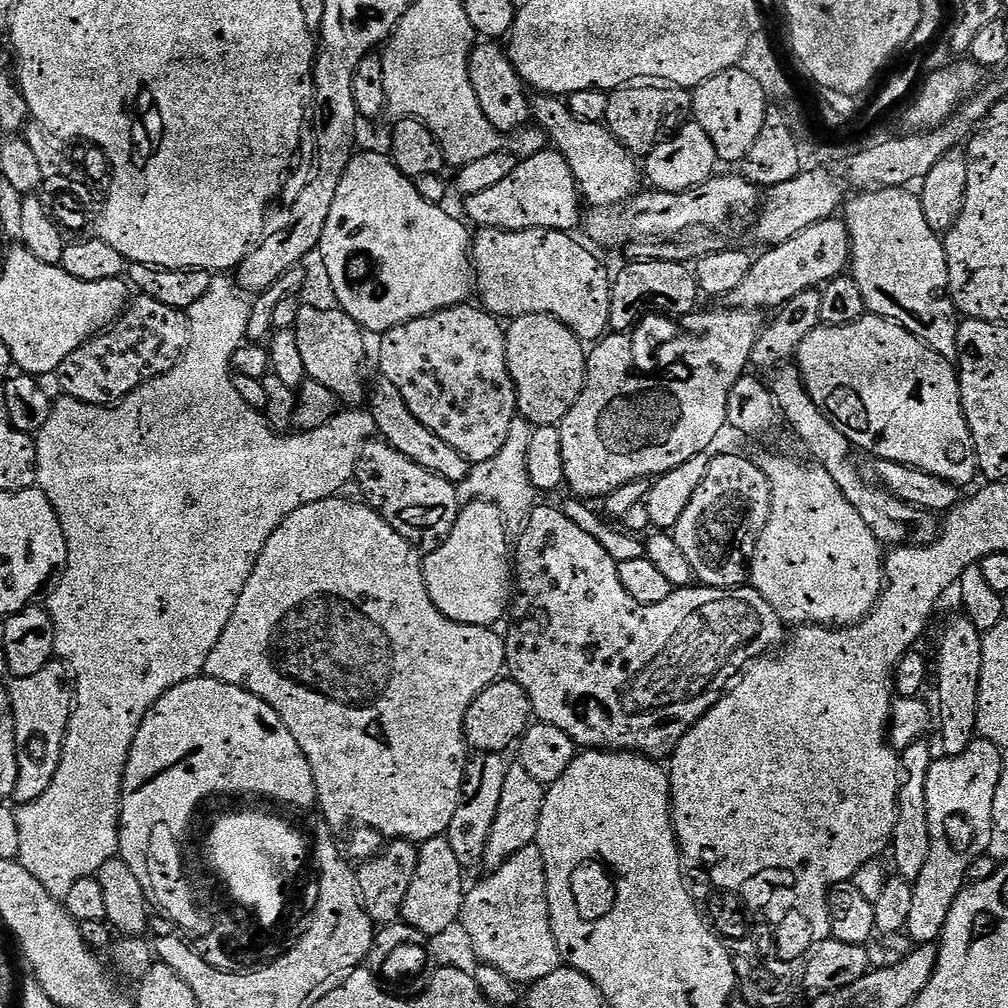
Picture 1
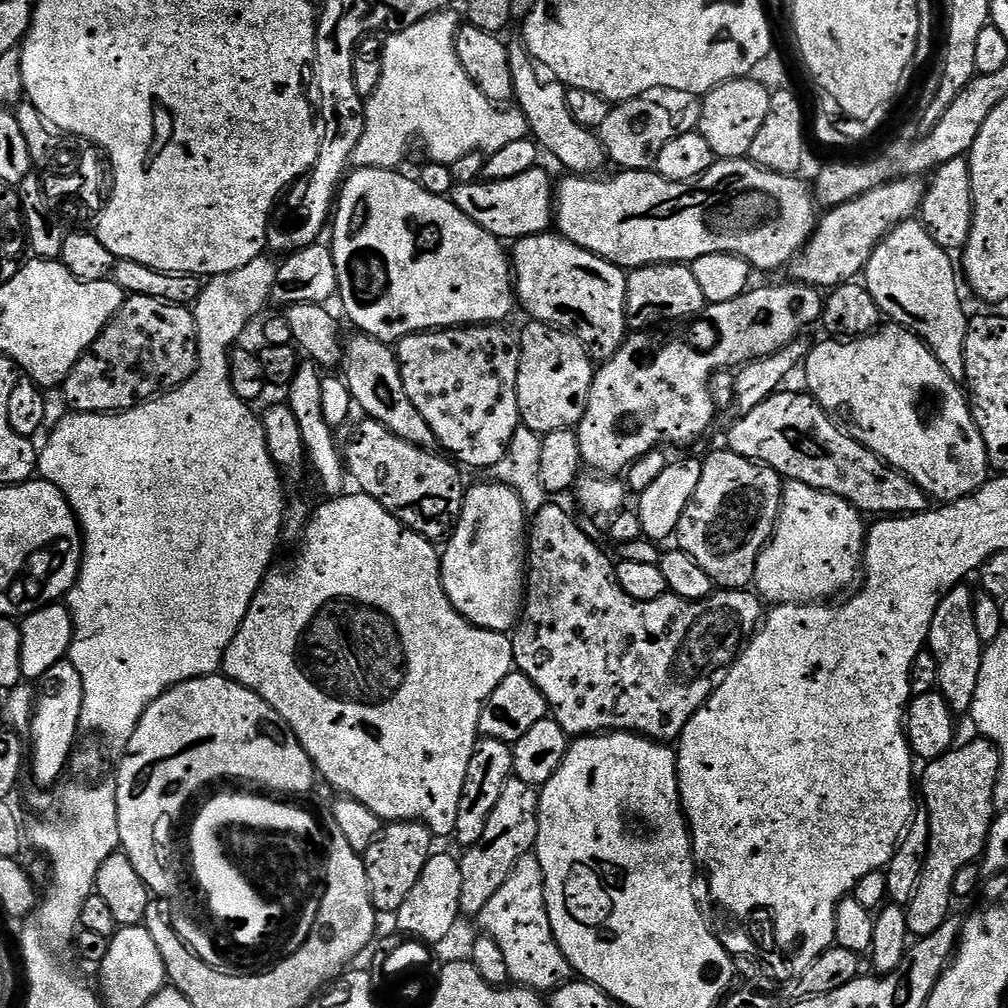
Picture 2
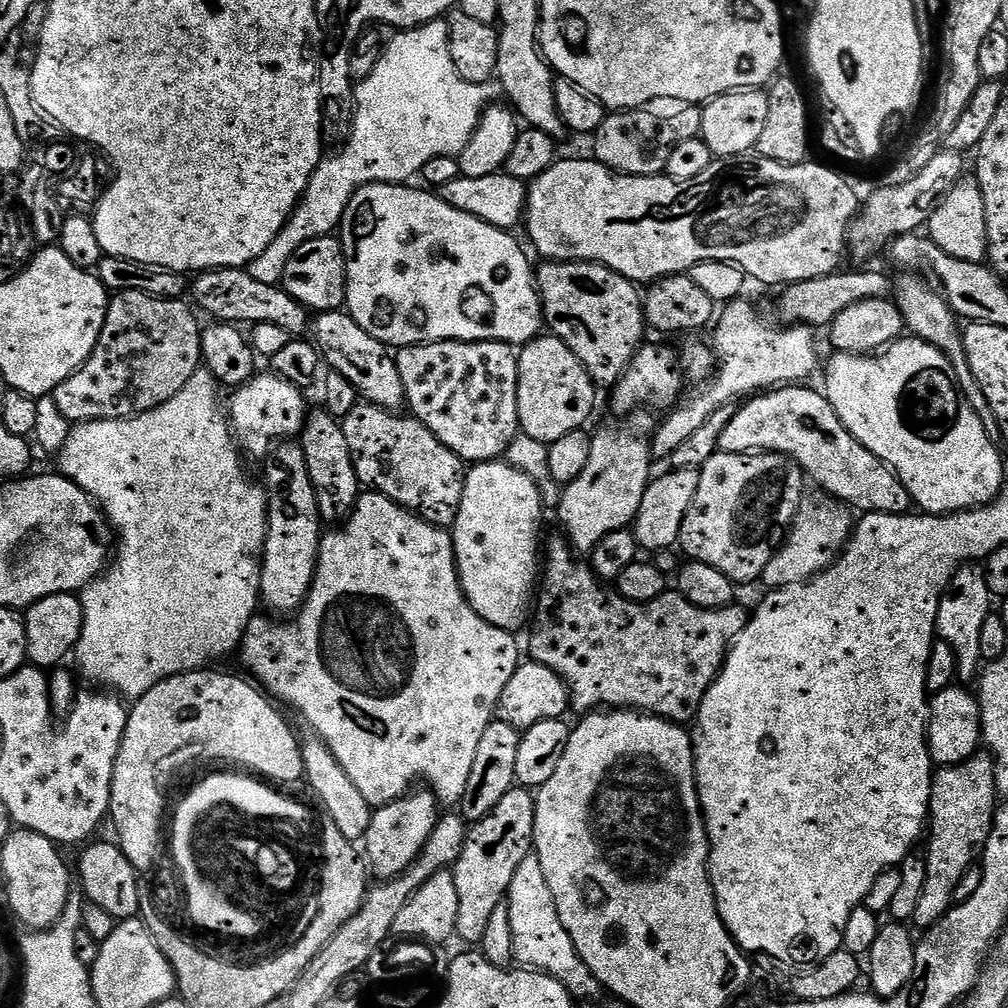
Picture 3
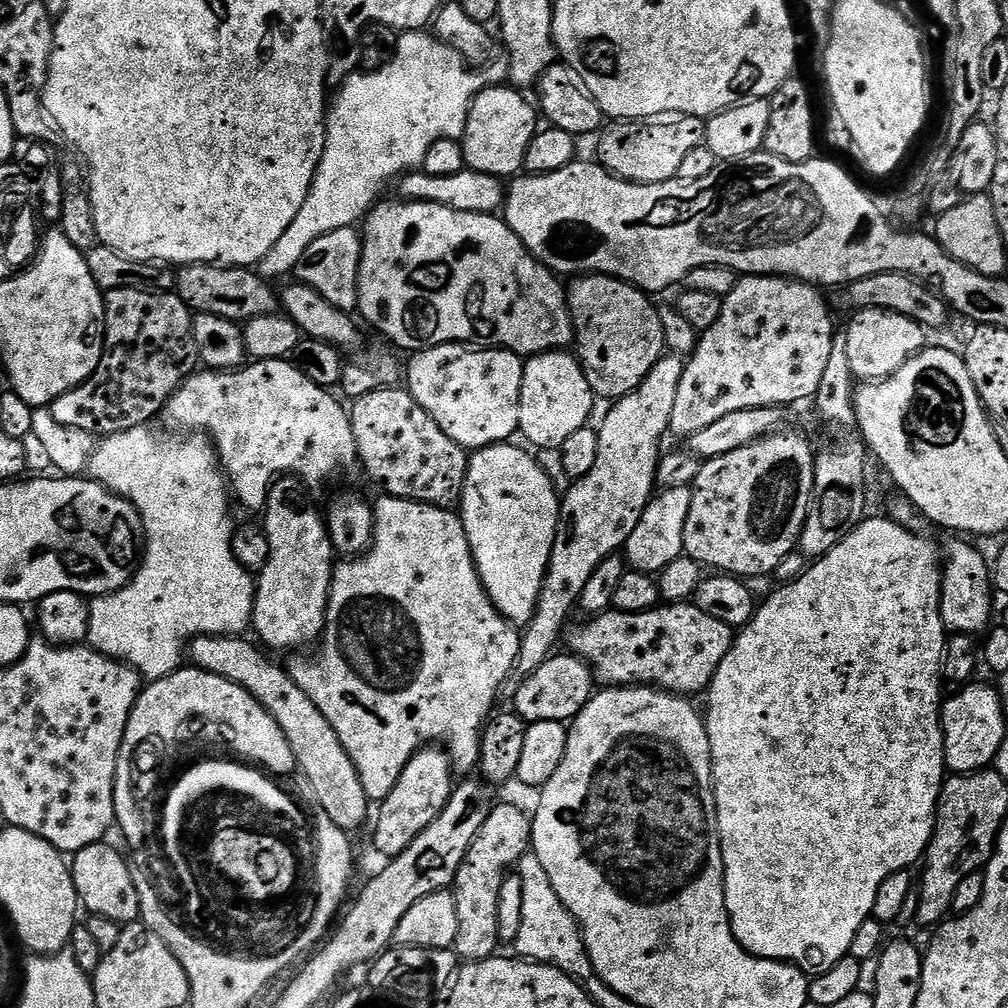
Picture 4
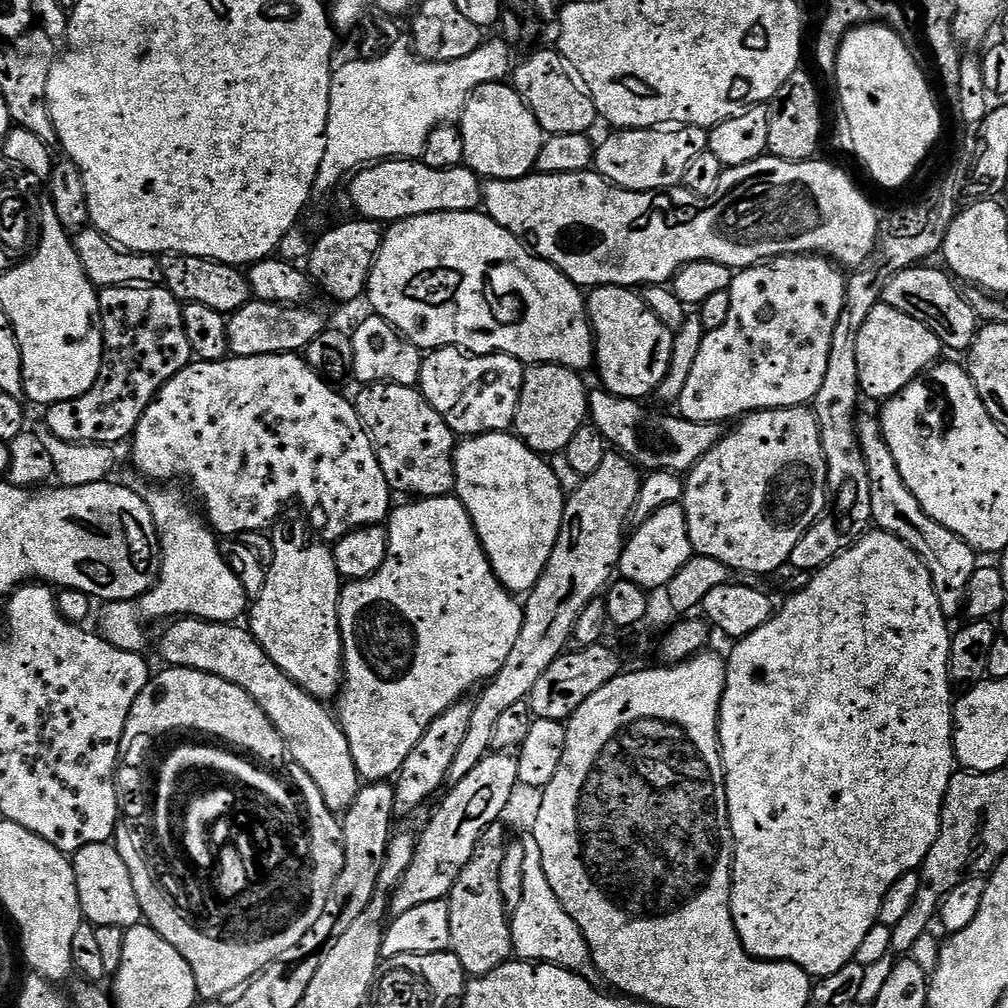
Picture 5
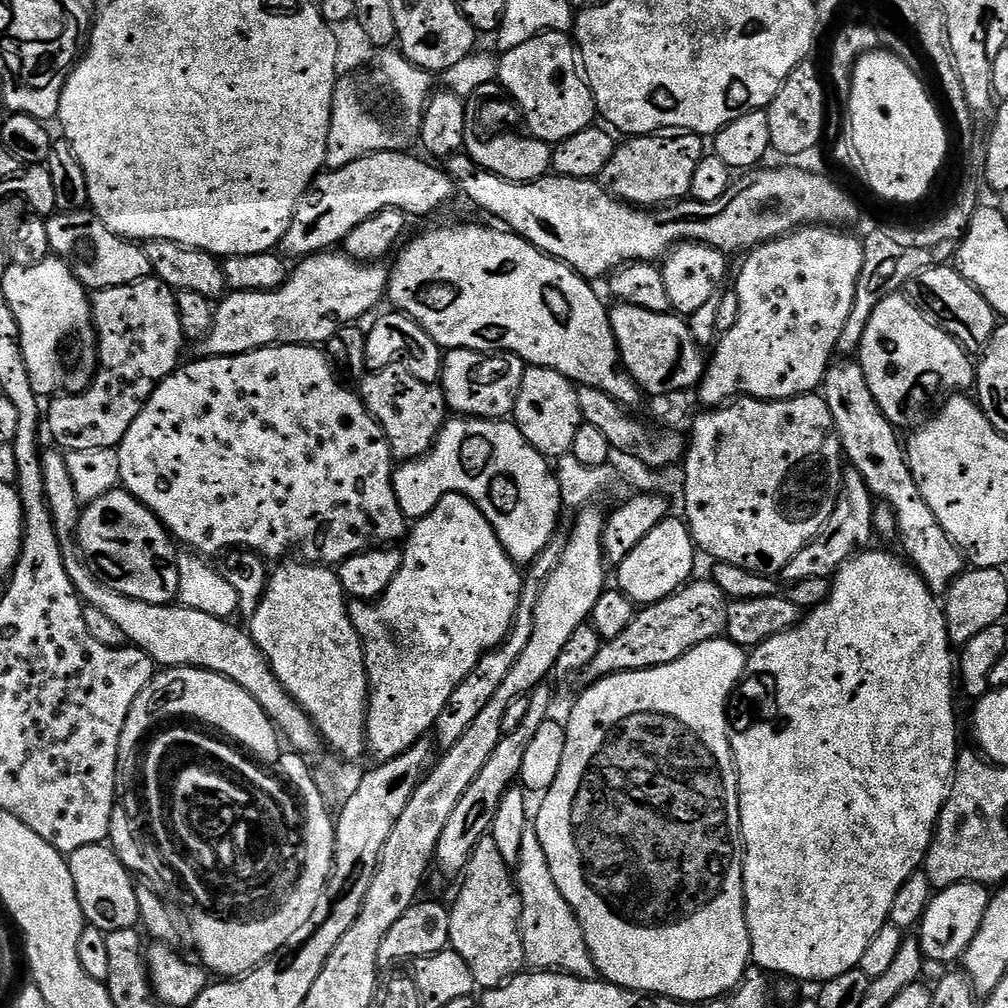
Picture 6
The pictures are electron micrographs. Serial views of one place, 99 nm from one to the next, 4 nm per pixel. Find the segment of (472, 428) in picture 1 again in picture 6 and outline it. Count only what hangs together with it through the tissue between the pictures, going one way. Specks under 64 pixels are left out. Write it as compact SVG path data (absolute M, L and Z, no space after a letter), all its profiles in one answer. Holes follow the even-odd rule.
M454 348L444 352L444 368L440 371L439 387L444 390L444 401L457 417L478 420L502 420L511 417L516 410L516 399L522 386L525 363L520 356L511 354L489 354L465 348Z

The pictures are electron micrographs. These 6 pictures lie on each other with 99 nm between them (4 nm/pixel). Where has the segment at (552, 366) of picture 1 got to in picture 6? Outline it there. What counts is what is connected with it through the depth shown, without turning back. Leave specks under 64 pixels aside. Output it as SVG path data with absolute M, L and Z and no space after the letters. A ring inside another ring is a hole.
M525 367L520 393L516 399L514 423L528 442L546 458L569 455L574 446L574 434L581 426L578 388L558 370Z

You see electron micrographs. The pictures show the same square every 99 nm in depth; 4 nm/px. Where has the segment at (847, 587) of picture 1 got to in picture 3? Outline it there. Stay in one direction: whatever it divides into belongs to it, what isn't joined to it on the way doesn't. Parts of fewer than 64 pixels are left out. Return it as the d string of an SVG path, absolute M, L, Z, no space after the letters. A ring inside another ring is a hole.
M824 498L821 504L805 503L796 516L796 522L793 524L791 532L785 539L784 547L777 552L770 562L770 566L766 566L762 577L763 583L768 583L767 587L772 590L790 588L793 584L803 584L832 567L840 559L844 546L854 531L854 516L852 520L851 515L853 516L853 513L835 498Z

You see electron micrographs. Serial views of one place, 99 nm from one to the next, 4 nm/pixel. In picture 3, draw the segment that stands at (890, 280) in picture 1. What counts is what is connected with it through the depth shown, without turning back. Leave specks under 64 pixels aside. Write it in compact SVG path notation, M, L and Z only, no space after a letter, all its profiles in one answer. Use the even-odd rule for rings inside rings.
M904 274L901 276L904 277L900 281L897 279L894 284L894 303L902 314L907 331L915 334L919 339L924 340L928 344L933 344L939 352L943 352L951 360L954 367L956 367L960 386L964 390L964 397L970 402L970 406L975 410L975 413L978 414L979 421L982 422L987 436L993 442L1001 441L1003 436L1001 434L1000 423L994 414L993 407L990 406L989 399L984 395L981 386L979 386L974 378L974 374L970 370L970 362L964 351L962 328L961 325L956 325L958 320L953 313L952 307L950 307L943 295L923 275Z

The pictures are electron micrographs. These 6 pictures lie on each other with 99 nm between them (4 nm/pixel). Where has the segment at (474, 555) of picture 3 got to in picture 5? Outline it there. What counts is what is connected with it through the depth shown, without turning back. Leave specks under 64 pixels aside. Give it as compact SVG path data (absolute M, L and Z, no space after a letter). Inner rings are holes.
M511 431L487 432L481 436L461 439L457 443L454 459L455 495L459 496L460 501L466 506L484 547L484 553L492 563L492 569L499 578L500 585L513 594L531 592L550 562L550 554L558 542L558 534L562 526L566 493L560 487L558 478L554 478L551 463Z

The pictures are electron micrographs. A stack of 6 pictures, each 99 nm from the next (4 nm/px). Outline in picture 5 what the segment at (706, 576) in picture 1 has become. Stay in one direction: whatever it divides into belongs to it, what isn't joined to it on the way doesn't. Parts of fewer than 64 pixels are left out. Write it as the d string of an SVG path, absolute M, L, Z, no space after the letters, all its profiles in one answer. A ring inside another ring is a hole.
M811 407L803 408L768 408L765 412L749 412L735 425L736 429L729 431L687 473L684 482L684 513L686 514L686 526L690 534L692 551L695 555L714 558L714 562L722 562L733 573L753 572L756 576L768 576L771 572L776 572L780 567L788 564L790 554L794 554L794 546L810 530L812 523L822 515L828 503L828 471L826 470L826 454L822 454L822 438L820 437L820 427L815 411Z

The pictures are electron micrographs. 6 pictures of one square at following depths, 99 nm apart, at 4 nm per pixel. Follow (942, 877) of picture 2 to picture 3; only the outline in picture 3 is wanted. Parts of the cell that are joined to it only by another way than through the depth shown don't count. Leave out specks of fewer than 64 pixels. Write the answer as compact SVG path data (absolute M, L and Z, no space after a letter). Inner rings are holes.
M977 754L961 764L941 767L932 778L932 807L930 809L930 836L926 890L914 921L915 927L927 930L954 907L956 891L969 868L977 863L992 832L992 822L998 811L996 762L991 755Z

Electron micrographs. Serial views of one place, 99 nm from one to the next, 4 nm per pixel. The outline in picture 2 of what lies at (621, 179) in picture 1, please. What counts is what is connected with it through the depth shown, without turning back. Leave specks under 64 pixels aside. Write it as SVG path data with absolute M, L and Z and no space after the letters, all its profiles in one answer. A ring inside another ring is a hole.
M523 46L509 47L510 78L512 79L512 95L522 114L526 114L528 131L531 139L540 145L561 164L569 173L578 176L596 174L606 164L604 143L593 129L584 128L574 122L574 114L568 109L568 94L565 85L555 78L543 80L541 69Z

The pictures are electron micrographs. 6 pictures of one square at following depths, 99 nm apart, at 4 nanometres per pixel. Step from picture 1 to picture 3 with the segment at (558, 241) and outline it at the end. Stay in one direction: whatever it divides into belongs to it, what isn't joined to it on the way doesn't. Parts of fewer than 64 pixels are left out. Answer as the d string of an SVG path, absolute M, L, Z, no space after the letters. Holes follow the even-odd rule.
M557 260L541 265L535 273L544 304L545 325L551 335L574 350L588 369L593 384L611 389L620 383L646 340L644 306L641 293L636 293L637 285L601 264Z

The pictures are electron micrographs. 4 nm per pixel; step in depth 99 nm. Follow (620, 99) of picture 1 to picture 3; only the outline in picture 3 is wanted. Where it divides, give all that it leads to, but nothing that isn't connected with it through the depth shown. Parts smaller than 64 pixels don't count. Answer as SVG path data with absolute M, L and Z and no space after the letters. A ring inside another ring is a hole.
M673 100L667 106L645 106L616 110L605 115L594 134L595 159L622 176L659 176L670 162L670 154L687 140L700 136L701 109L690 102Z

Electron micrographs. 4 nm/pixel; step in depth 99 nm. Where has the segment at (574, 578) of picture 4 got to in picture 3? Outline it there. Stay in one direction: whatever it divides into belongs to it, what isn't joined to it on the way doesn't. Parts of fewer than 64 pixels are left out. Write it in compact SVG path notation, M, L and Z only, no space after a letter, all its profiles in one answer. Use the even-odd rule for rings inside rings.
M604 428L592 436L586 470L561 491L558 505L560 520L568 531L567 539L577 553L591 553L602 538L614 534L614 530L628 528L635 521L653 475L652 464L652 445L647 435L635 436L628 428Z

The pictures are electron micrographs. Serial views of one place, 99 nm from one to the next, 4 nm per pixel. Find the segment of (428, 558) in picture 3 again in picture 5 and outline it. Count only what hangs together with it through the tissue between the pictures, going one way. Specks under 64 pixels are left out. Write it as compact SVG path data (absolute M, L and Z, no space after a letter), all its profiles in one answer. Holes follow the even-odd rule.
M455 494L430 496L404 503L408 504L402 505L401 508L400 505L393 507L386 521L388 530L386 562L382 562L380 569L369 580L353 580L345 583L341 587L338 602L338 622L344 647L344 681L338 697L338 705L340 704L338 719L341 730L350 742L350 754L354 754L354 766L358 770L361 781L364 782L391 781L406 762L406 754L410 754L410 750L418 746L418 738L422 738L430 722L434 722L438 714L450 710L450 706L454 706L459 700L465 699L471 688L479 689L485 682L492 680L498 674L498 670L502 670L510 650L514 650L514 642L518 642L518 634L522 634L524 621L521 601L500 585L500 580L492 569L492 563L484 553L474 522L459 496Z

